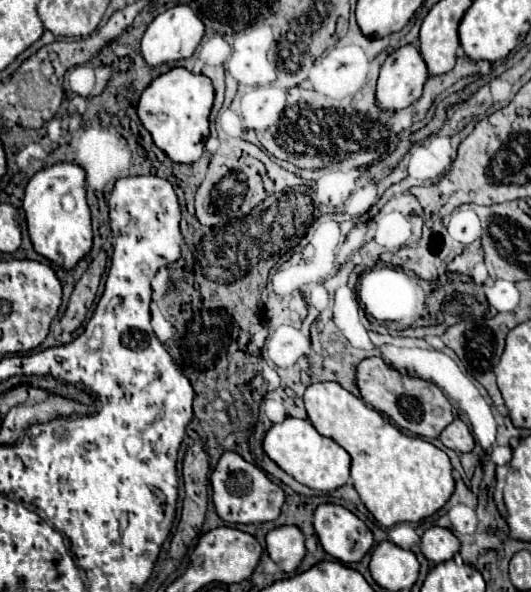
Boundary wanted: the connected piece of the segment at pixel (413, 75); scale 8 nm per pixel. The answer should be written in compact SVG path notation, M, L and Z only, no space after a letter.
M403 46L383 62L375 102L379 110L403 110L411 106L427 82L427 66L415 46Z

